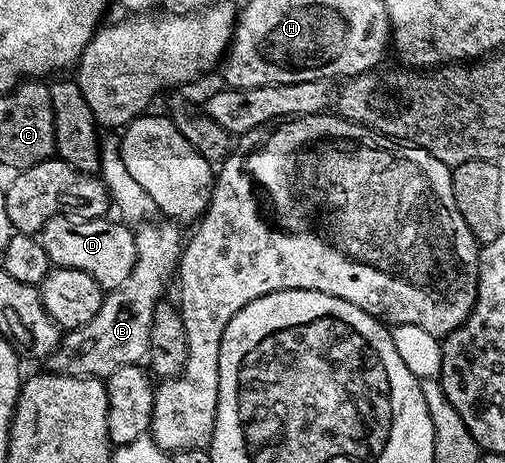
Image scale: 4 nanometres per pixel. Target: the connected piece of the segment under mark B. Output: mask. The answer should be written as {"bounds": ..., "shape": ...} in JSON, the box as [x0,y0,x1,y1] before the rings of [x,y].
{"bounds":[46,221,182,377],"shape":[[[172,221],[145,222],[135,228],[136,260],[130,277],[121,287],[105,294],[102,305],[86,325],[71,328],[61,338],[54,353],[46,360],[47,370],[54,375],[70,377],[107,377],[122,365],[137,365],[148,354],[150,321],[154,309],[165,298],[164,282],[173,278],[182,250],[181,228]]]}

